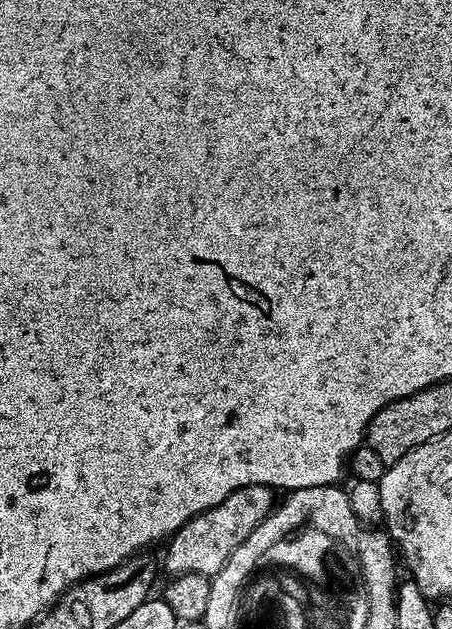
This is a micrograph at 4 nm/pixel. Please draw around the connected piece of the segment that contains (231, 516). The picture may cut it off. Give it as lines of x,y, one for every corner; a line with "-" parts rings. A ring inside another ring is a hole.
253,484
245,488
237,488
221,504
193,516
189,521
171,535
167,546
167,574
206,574
208,576
218,573
220,568
229,560
235,548
267,516
277,505
276,491
270,486

